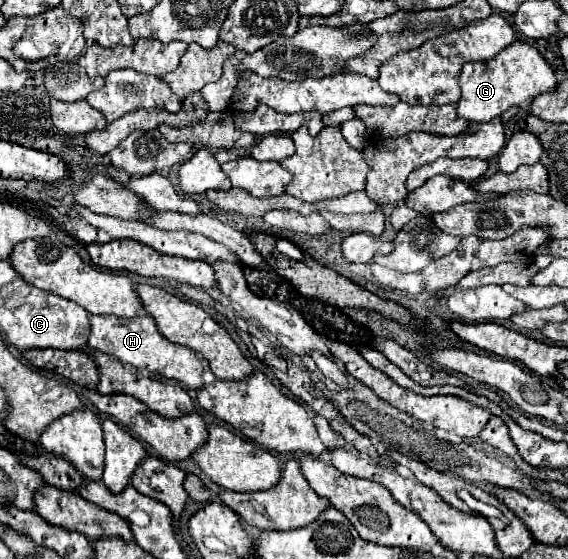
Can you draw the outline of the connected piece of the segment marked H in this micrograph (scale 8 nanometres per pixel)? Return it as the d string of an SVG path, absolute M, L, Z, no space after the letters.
M139 314L133 318L115 318L115 316L91 316L91 334L87 338L87 346L101 350L121 362L131 364L137 370L149 370L153 374L161 374L169 380L177 380L187 388L201 388L203 380L203 366L197 358L197 354L185 346L179 344L171 344L169 340L165 340L161 336L161 332L157 330L155 322L151 316L147 314Z

